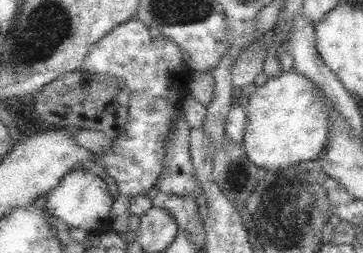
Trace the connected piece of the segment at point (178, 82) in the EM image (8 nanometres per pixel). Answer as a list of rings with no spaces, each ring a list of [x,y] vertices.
[[[137,19],[121,23],[113,33],[99,39],[99,43],[91,47],[87,59],[81,63],[81,71],[93,75],[113,75],[125,81],[131,91],[125,133],[119,135],[107,155],[93,155],[93,159],[103,165],[107,175],[111,175],[119,187],[119,197],[113,201],[109,221],[113,235],[125,237],[131,229],[127,221],[131,217],[131,199],[135,195],[145,195],[151,187],[157,185],[161,177],[165,145],[169,141],[169,127],[175,123],[177,113],[183,109],[183,99],[189,91],[189,79],[193,71],[183,61],[183,53],[175,43],[165,37],[153,39],[149,27]]]

